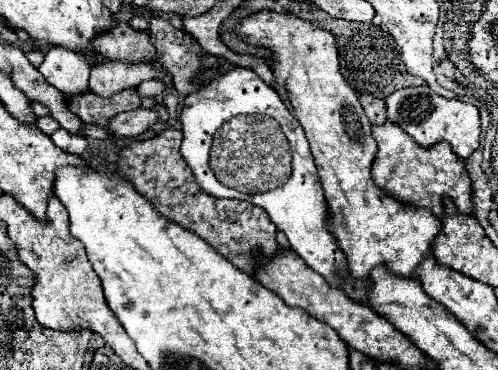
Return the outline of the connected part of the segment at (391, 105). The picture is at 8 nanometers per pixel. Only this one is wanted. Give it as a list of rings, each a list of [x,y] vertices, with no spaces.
[[[427,86],[403,88],[393,92],[387,98],[387,118],[397,126],[401,126],[407,134],[411,134],[413,140],[421,146],[433,146],[445,140],[451,144],[453,152],[459,158],[469,158],[479,148],[481,122],[479,122],[477,106],[461,100],[447,100],[447,98],[435,96]]]

